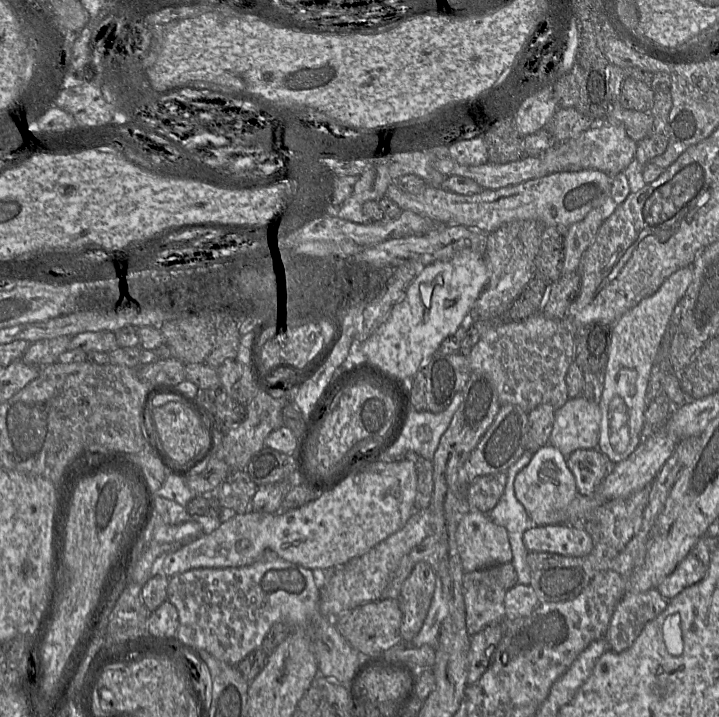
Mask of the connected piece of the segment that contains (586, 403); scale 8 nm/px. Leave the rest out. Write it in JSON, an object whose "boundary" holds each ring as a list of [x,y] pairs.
{"boundary":[[[583,395],[569,398],[554,414],[549,443],[565,457],[578,449],[598,447],[601,410]]]}

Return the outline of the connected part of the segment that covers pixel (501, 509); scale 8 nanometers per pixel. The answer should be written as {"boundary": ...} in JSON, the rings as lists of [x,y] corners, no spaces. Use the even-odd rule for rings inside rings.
{"boundary":[[[525,450],[522,456],[507,469],[503,495],[496,506],[487,513],[492,521],[506,529],[512,550],[511,563],[516,570],[518,583],[523,585],[529,585],[531,582],[527,563],[528,550],[523,543],[523,535],[535,524],[515,495],[514,480],[516,475],[528,465],[533,454],[532,451]]]}

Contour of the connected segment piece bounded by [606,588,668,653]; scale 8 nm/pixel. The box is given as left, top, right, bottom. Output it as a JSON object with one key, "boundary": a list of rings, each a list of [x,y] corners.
{"boundary":[[[657,588],[641,593],[626,593],[617,604],[606,634],[609,648],[620,653],[634,643],[644,627],[668,606]]]}

